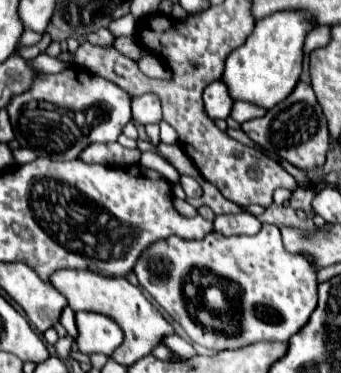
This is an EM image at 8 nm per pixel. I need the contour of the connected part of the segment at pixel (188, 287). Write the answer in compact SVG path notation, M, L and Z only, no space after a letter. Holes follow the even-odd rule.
M264 224L262 230L256 236L224 236L224 234L218 234L218 232L210 232L210 234L206 234L204 240L190 240L188 242L188 240L182 240L182 238L168 238L166 242L156 242L154 246L150 246L150 250L146 250L146 254L142 254L142 258L138 258L138 262L134 266L134 274L138 276L140 286L144 290L148 290L150 296L186 330L190 340L204 346L204 348L210 348L210 350L236 350L236 348L244 348L244 346L250 346L254 342L262 342L262 340L264 342L288 342L290 336L294 336L308 322L308 318L314 312L316 302L318 302L316 270L312 268L312 264L308 264L308 260L304 256L290 254L284 248L280 228L272 226L272 224ZM204 282L218 282L218 284L212 284L204 290ZM220 314L232 314L232 326L210 326L208 320L214 320Z

